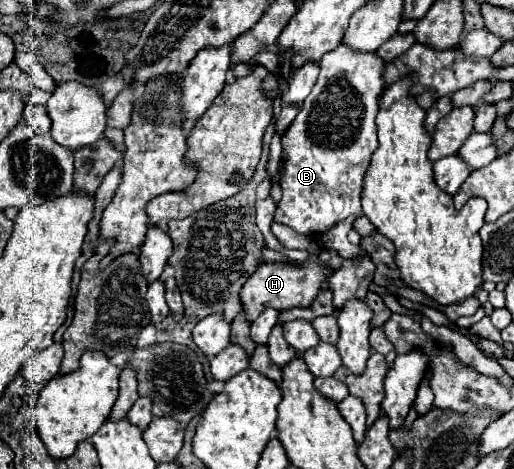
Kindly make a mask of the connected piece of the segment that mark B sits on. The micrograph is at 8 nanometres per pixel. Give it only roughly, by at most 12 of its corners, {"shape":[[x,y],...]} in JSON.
{"shape":[[342,45],[282,135],[274,221],[362,215],[384,61]]}

